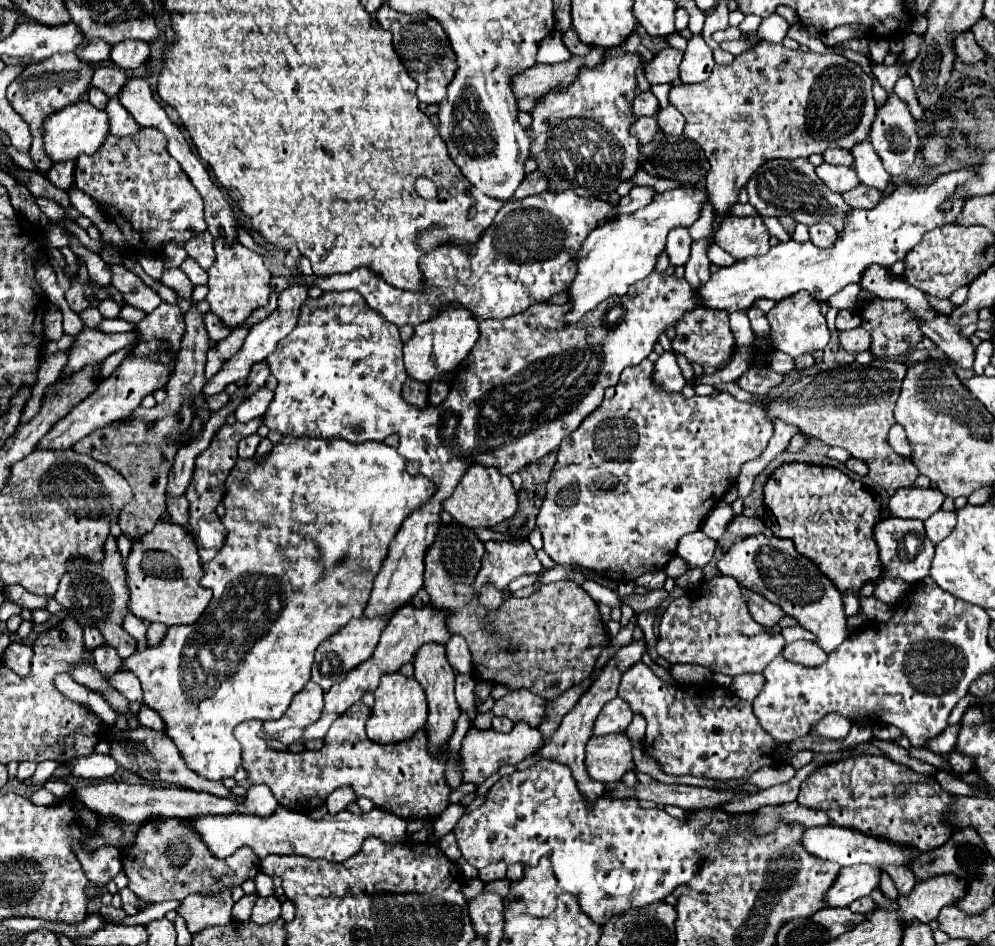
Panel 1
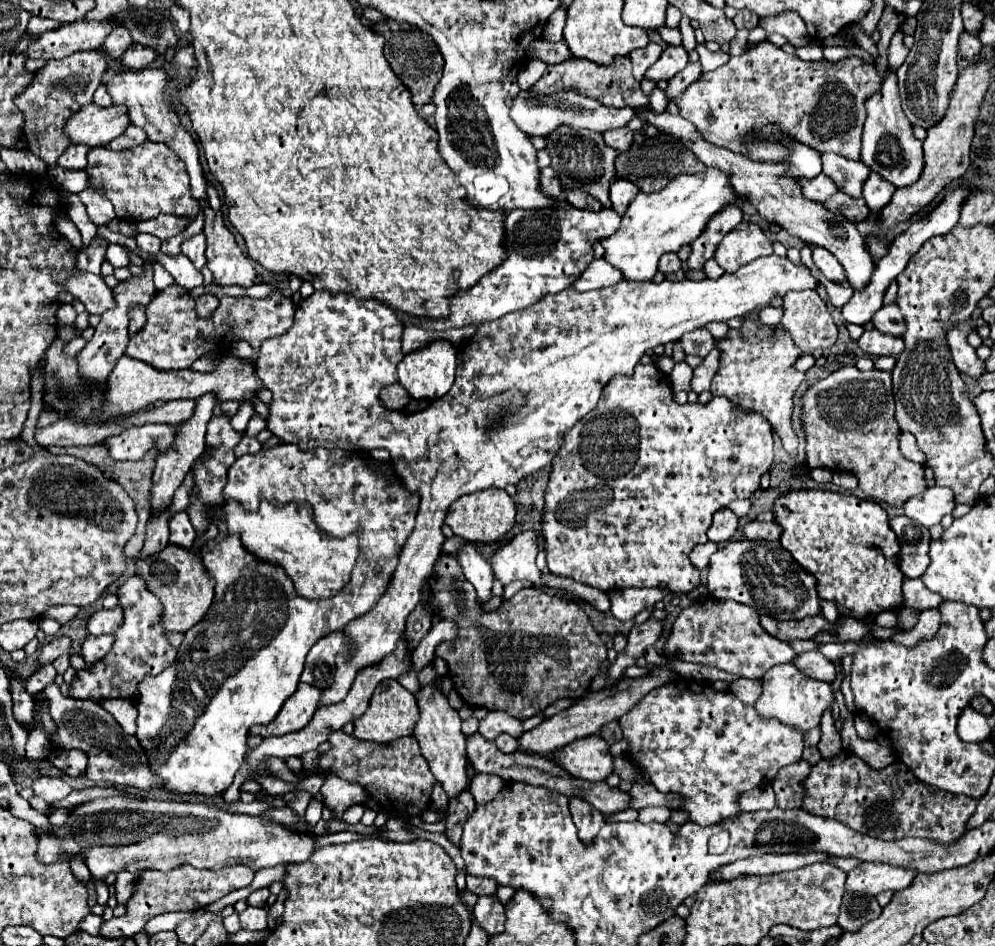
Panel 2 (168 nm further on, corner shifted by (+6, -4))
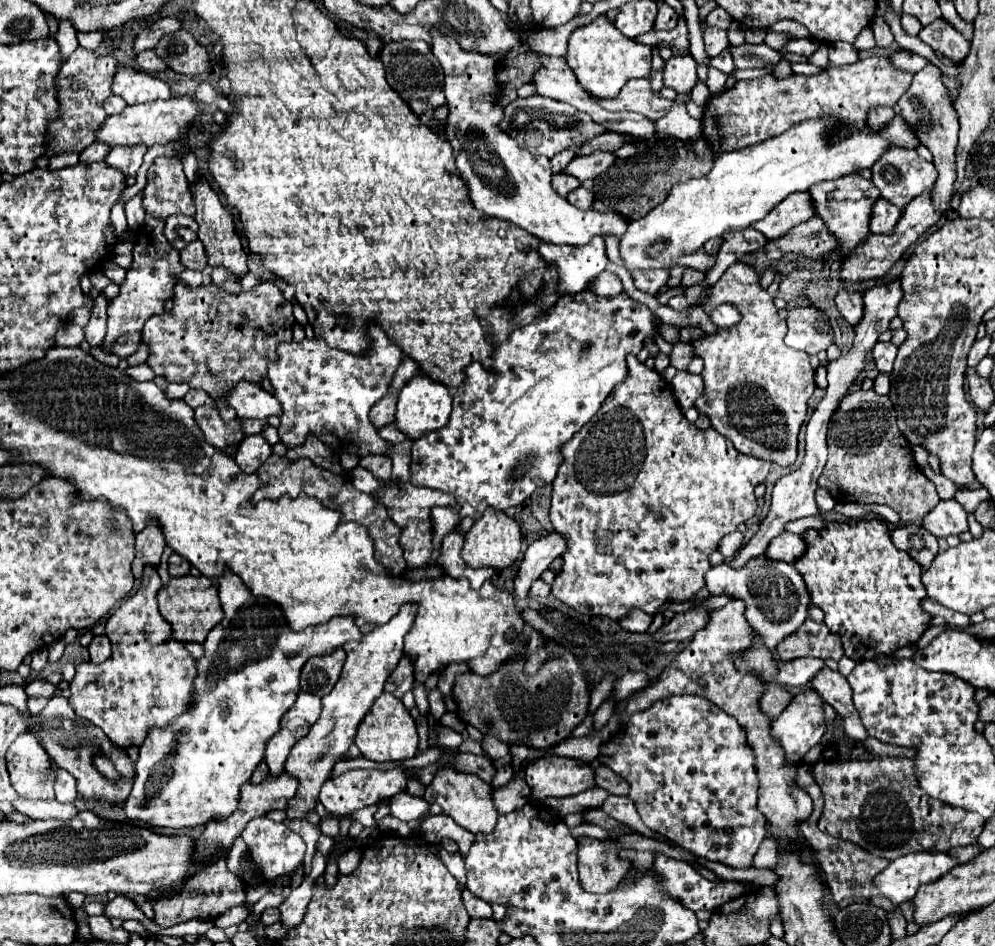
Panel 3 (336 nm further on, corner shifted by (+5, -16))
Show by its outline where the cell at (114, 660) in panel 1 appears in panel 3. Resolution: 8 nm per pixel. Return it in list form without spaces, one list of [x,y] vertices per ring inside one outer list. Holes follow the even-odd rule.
[[[98,634],[92,638],[90,646],[88,646],[88,652],[90,652],[90,662],[92,664],[102,664],[110,658],[110,640],[106,634]]]

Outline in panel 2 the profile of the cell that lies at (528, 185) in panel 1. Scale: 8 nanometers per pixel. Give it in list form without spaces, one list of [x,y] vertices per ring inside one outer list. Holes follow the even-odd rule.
[[[543,168],[541,170],[541,188],[547,196],[553,198],[563,198],[563,188],[561,188],[561,180],[557,180],[557,174],[553,172],[553,168]]]

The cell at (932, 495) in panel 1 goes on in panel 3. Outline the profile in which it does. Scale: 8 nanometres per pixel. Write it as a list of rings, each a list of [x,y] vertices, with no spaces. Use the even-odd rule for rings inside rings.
[[[940,500],[922,520],[922,526],[936,538],[946,538],[950,534],[960,534],[968,528],[966,510],[960,502]]]

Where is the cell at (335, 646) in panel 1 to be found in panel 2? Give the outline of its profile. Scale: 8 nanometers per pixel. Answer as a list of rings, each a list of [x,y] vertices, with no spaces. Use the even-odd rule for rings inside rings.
[[[331,632],[331,636],[323,636],[315,642],[315,646],[309,650],[305,668],[301,674],[301,682],[327,688],[333,682],[333,660],[339,652],[347,652],[349,646],[343,638],[343,632]]]

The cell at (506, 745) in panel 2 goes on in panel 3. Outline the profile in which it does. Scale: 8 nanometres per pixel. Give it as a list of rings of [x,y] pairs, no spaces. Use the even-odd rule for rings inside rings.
[[[506,764],[506,766],[502,766],[502,768],[498,768],[498,774],[496,774],[496,778],[494,778],[494,782],[492,782],[492,786],[494,788],[498,788],[498,786],[504,786],[510,778],[514,776],[514,768],[510,766],[510,764]]]

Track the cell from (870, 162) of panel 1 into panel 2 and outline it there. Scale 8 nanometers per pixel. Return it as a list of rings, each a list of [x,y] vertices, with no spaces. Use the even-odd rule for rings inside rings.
[[[871,174],[863,186],[863,198],[867,208],[871,208],[871,212],[879,212],[885,204],[889,204],[893,192],[895,192],[895,186],[875,174]]]

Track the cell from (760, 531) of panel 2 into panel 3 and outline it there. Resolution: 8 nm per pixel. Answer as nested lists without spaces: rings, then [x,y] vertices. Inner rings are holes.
[[[788,532],[776,536],[766,548],[766,556],[768,558],[786,560],[788,564],[792,564],[802,552],[804,552],[802,538],[798,534],[788,534]]]

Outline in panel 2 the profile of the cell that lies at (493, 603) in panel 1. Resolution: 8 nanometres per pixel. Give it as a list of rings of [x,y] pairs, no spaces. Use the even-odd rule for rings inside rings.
[[[465,544],[459,552],[457,552],[457,560],[463,568],[465,578],[473,584],[473,588],[477,590],[477,596],[487,602],[491,598],[491,584],[493,584],[493,570],[489,566],[489,562],[483,558],[483,554],[479,552],[477,546],[473,544]]]

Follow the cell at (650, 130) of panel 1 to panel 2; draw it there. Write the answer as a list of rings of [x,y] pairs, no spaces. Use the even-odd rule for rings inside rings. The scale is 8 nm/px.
[[[627,126],[609,130],[603,136],[605,136],[605,144],[617,148],[617,152],[625,152],[631,146],[631,142],[633,142],[633,132]]]

